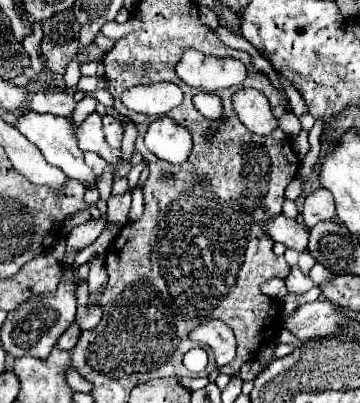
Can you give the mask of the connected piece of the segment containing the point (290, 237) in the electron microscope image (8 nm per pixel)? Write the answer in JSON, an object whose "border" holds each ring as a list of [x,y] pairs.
{"border":[[[279,214],[275,220],[269,220],[265,224],[265,232],[271,240],[283,242],[287,248],[297,250],[297,252],[309,252],[307,250],[307,238],[309,238],[309,228],[301,226],[297,220],[285,218]]]}

